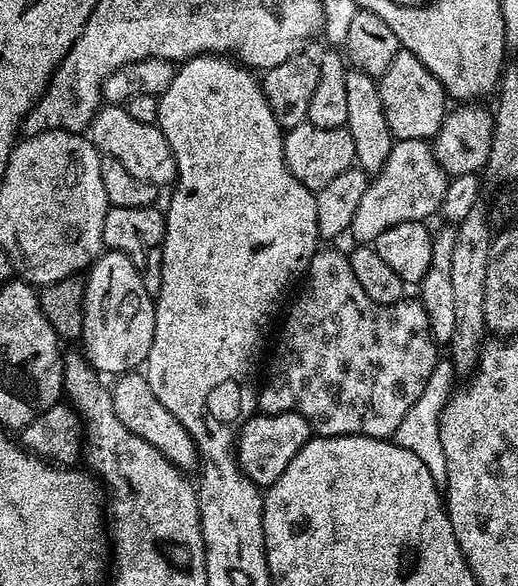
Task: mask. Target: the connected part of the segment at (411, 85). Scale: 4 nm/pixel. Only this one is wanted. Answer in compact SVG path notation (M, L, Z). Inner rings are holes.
M401 48L397 52L395 59L391 59L391 67L387 67L387 71L379 78L379 84L383 99L383 115L387 115L387 127L391 127L397 141L436 138L447 112L447 94L439 79L435 79L435 75L431 75L431 71L427 71L427 67L423 67L423 63L419 63L419 59L411 55L411 51Z

